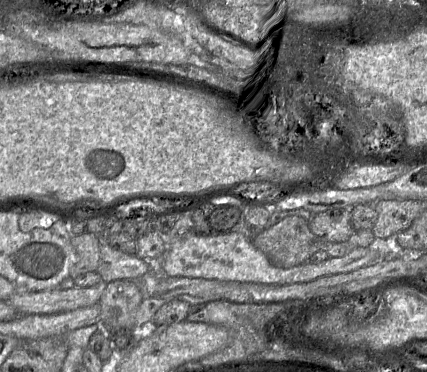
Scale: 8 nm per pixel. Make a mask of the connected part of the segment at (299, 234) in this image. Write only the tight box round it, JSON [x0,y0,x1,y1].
[251,216,350,268]

